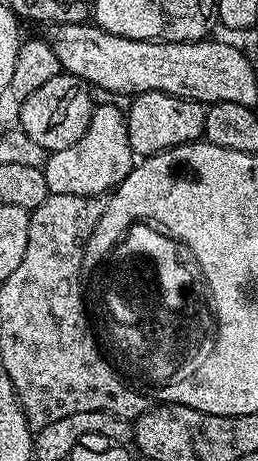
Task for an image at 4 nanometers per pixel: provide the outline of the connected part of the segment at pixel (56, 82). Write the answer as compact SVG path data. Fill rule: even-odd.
M65 72L52 76L44 88L36 88L32 96L21 99L17 125L28 136L28 140L36 140L36 144L40 144L44 151L68 148L84 136L91 122L93 107L90 93L89 85L81 78Z

